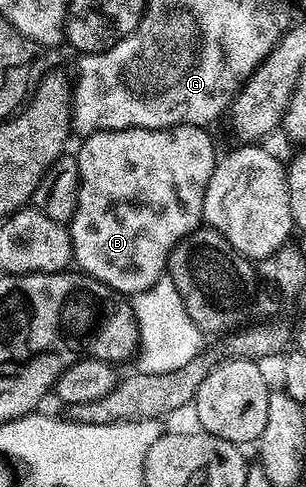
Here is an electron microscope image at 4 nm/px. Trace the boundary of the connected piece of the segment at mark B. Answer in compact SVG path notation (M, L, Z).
M111 129L101 133L90 133L83 138L80 153L75 154L80 172L80 190L76 214L70 222L72 234L72 255L75 264L94 279L109 285L115 293L135 295L146 291L161 277L165 276L168 268L168 256L172 254L173 247L184 237L192 233L188 229L176 229L176 133L167 133L165 129Z

